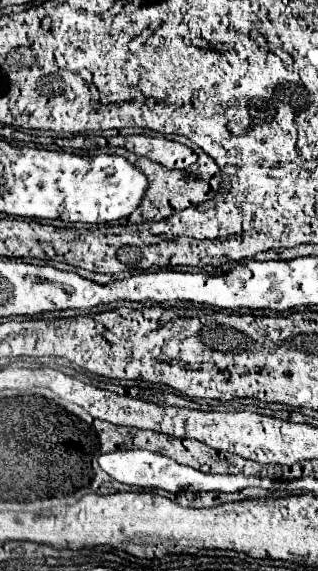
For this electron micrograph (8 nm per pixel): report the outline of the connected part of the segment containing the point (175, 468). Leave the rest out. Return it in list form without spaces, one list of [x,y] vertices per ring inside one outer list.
[[[117,450],[111,454],[105,454],[99,458],[101,468],[115,478],[117,482],[131,484],[131,486],[143,486],[143,488],[161,488],[167,492],[179,492],[179,490],[191,490],[191,492],[203,492],[203,490],[217,490],[217,492],[239,492],[243,488],[267,488],[267,490],[283,490],[283,484],[277,484],[275,480],[267,478],[255,478],[255,476],[229,476],[229,474],[205,474],[201,470],[193,470],[189,466],[183,466],[171,458],[165,458],[161,454],[149,452],[149,450]]]

